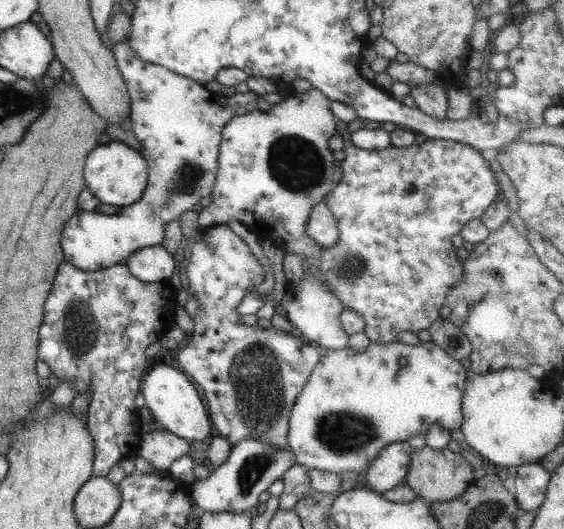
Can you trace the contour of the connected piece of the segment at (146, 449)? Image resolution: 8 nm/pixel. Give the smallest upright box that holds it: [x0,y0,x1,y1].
[136,426,190,471]

